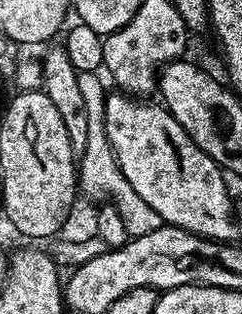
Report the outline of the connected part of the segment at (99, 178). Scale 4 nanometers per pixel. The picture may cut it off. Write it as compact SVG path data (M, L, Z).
M94 72L78 73L79 85L81 86L81 98L85 98L85 110L89 120L89 132L85 138L85 150L77 162L77 188L91 200L98 202L110 202L115 205L117 214L121 214L121 219L125 222L125 230L128 237L144 236L153 230L157 230L163 225L161 214L149 206L149 202L141 199L141 194L129 186L129 178L121 174L117 158L107 141L105 134L105 102L109 95L108 89L103 89L100 78Z

